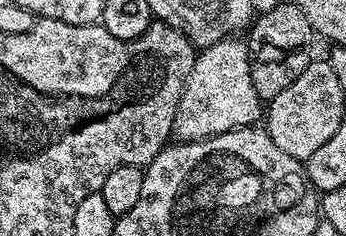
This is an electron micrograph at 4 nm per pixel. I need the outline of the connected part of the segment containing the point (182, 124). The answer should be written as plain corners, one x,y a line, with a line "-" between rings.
242,38
222,39
213,45
202,48
195,56
195,64
183,86
183,92
177,105
173,135
178,142
192,143
198,139
211,139
226,131
235,131
238,127
258,124
261,119
261,100
257,89
253,89
251,76
251,53

